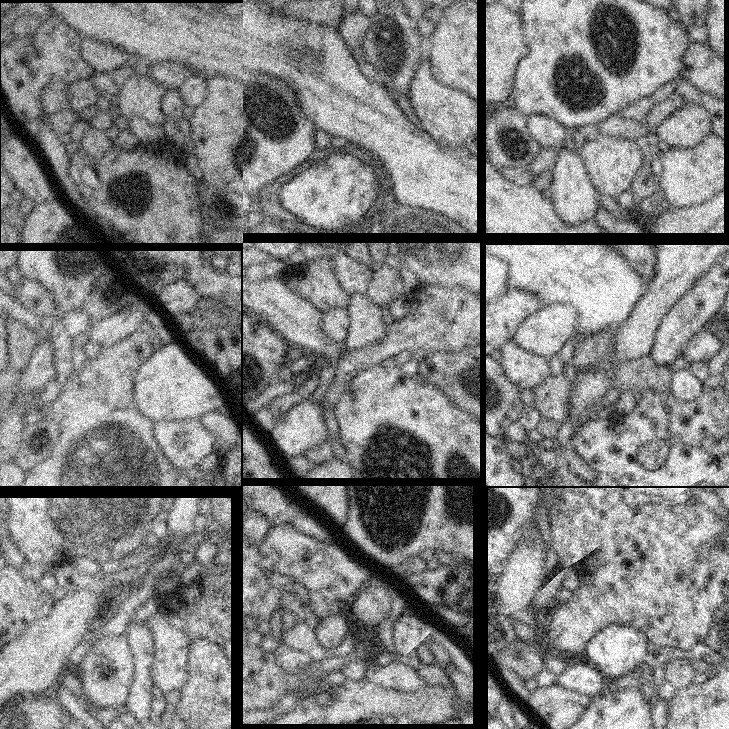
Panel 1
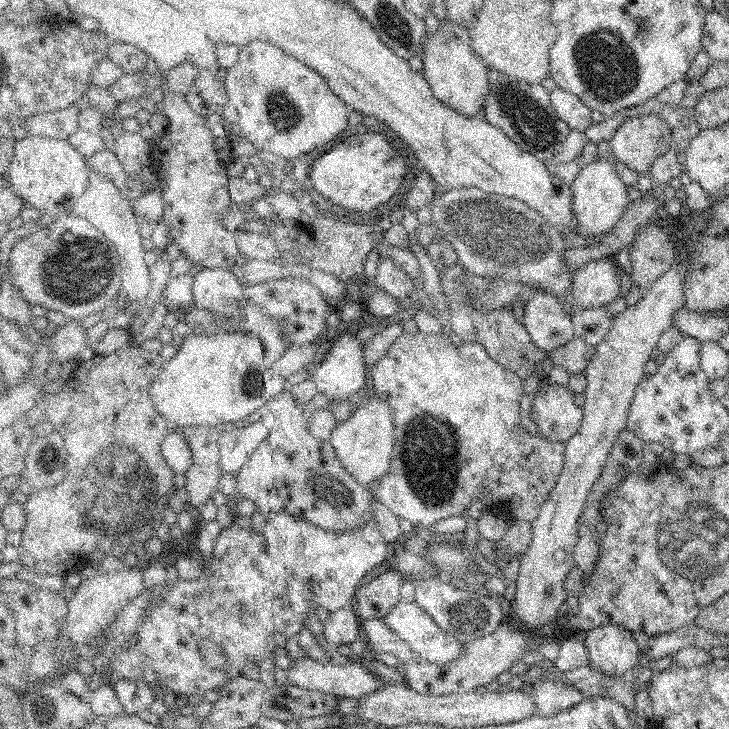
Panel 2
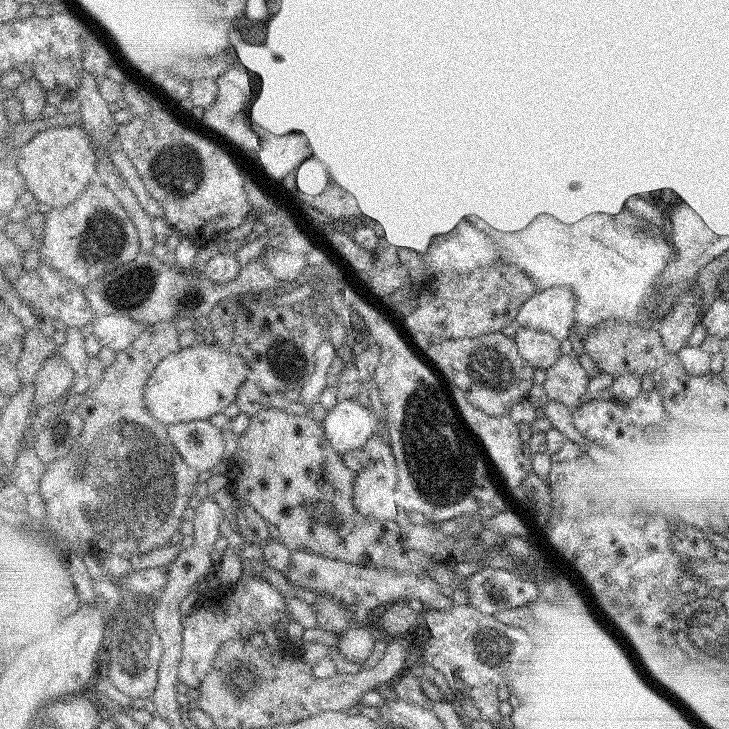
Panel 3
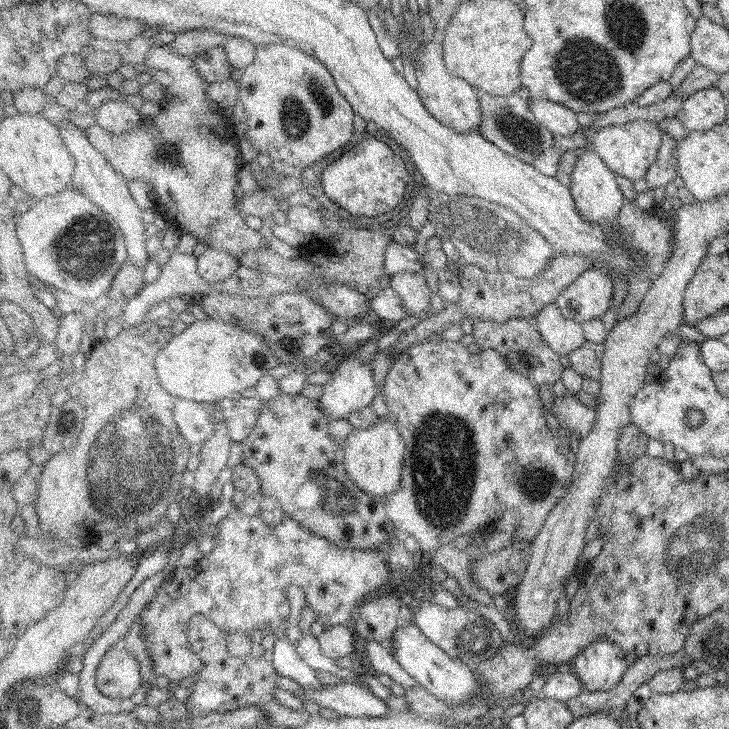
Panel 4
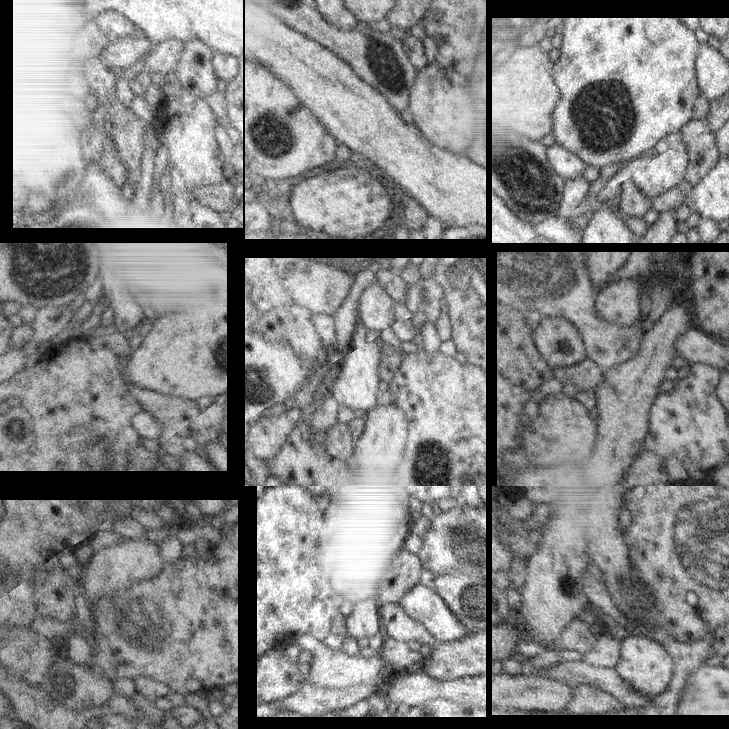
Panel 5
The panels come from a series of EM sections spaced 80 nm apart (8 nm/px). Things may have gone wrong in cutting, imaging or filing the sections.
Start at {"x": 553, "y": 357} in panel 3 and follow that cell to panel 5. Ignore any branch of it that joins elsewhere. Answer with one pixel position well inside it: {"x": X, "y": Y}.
{"x": 561, "y": 344}

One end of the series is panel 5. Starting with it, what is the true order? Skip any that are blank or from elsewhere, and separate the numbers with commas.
5, 2, 4, 1, 3

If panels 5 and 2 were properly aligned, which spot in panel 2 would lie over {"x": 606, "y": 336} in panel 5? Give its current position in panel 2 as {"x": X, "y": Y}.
{"x": 594, "y": 311}

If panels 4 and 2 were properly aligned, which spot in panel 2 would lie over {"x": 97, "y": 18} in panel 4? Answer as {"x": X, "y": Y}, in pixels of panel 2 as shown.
{"x": 115, "y": 43}

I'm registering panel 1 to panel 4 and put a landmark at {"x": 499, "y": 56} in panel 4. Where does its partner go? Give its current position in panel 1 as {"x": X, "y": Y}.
{"x": 501, "y": 61}

